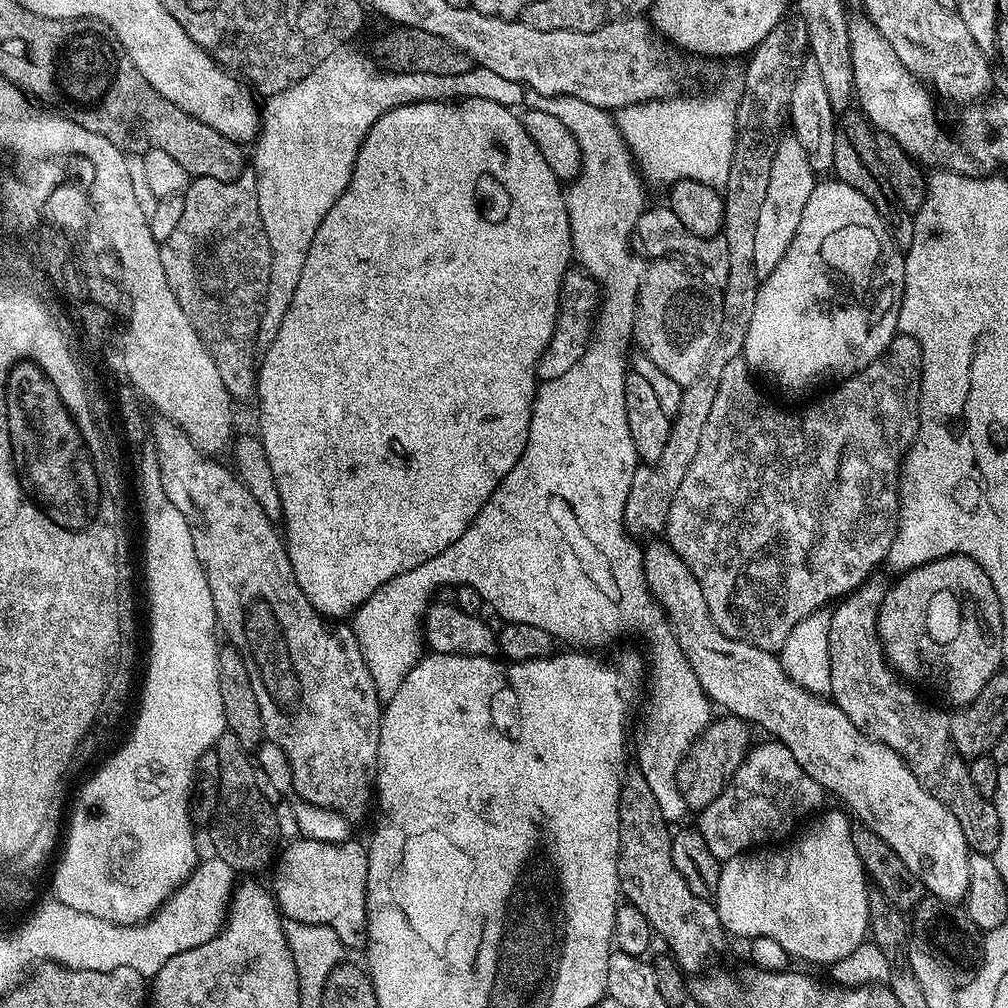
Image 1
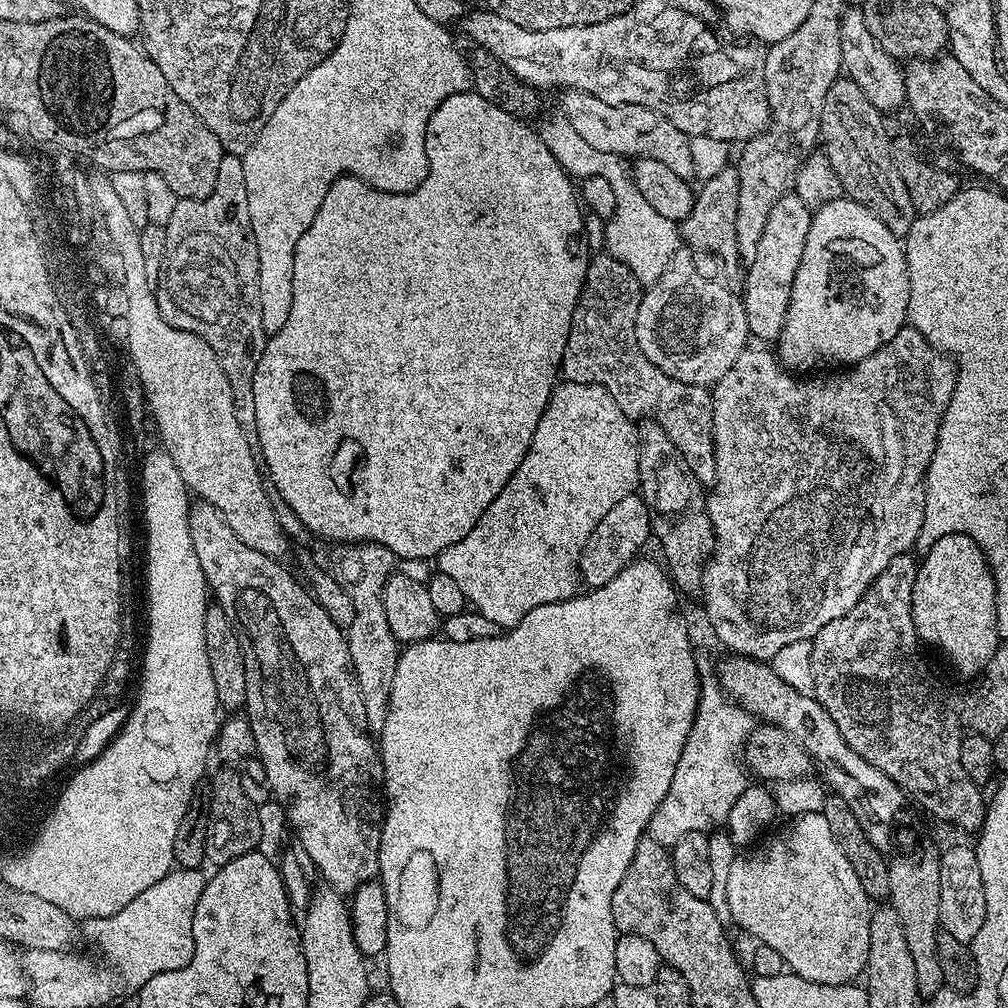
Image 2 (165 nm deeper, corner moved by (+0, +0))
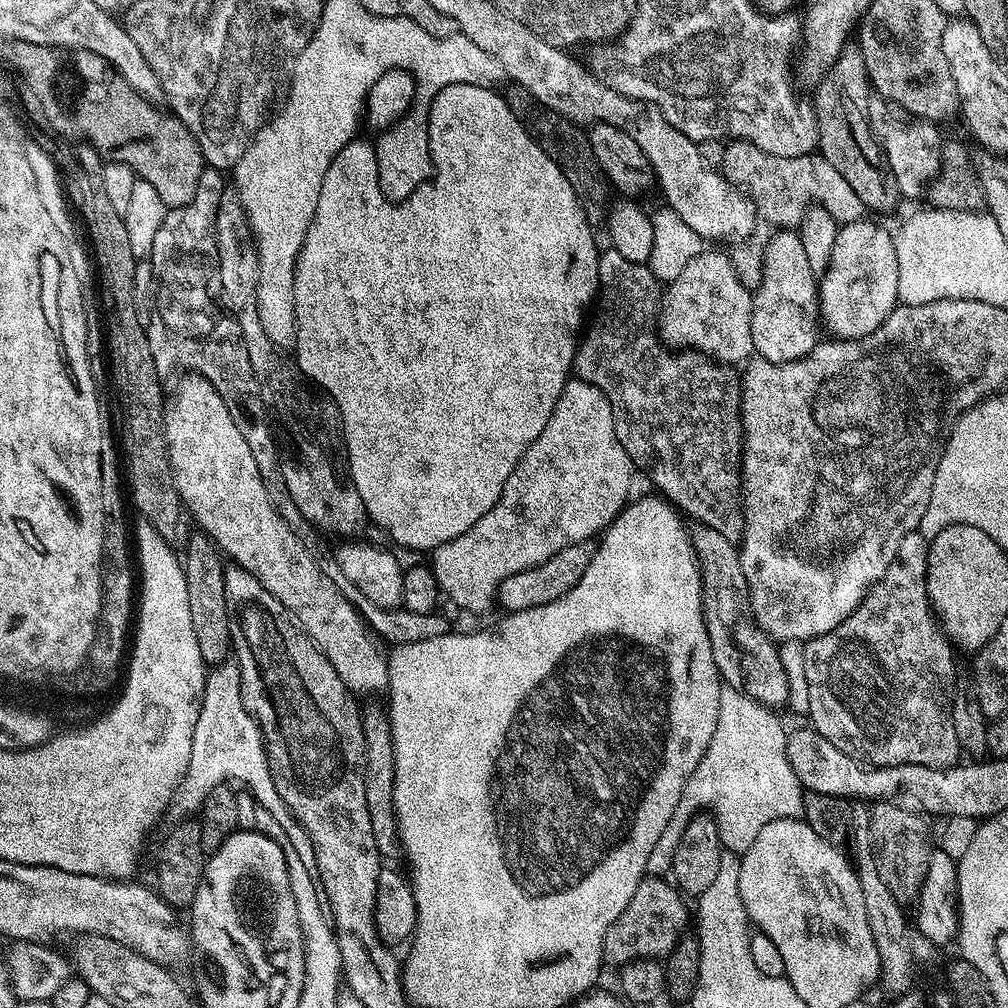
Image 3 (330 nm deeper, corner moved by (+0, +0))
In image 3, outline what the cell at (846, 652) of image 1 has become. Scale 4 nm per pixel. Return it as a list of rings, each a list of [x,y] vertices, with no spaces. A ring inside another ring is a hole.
[[[920,531],[906,534],[898,546],[898,554],[895,562],[886,570],[886,574],[864,596],[863,602],[848,615],[834,630],[830,630],[821,636],[813,636],[804,644],[806,654],[806,686],[810,690],[810,706],[806,713],[810,718],[811,727],[816,729],[822,738],[834,742],[842,754],[850,754],[850,758],[859,760],[874,768],[889,768],[899,764],[913,764],[914,766],[934,766],[935,768],[953,767],[961,759],[958,734],[954,734],[954,718],[952,717],[952,694],[958,687],[956,681],[956,664],[952,661],[953,645],[944,635],[940,621],[936,613],[932,611],[932,603],[928,597],[928,546]]]

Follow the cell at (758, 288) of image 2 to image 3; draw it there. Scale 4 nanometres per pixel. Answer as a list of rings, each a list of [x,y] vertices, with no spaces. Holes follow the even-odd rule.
[[[799,231],[775,232],[765,248],[761,284],[752,297],[750,334],[755,355],[761,360],[786,364],[810,354],[822,336],[820,289],[802,247]]]

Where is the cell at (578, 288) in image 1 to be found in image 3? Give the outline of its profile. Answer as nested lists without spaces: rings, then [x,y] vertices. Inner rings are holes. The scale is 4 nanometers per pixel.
[[[610,246],[605,247],[605,252],[603,249],[603,251],[599,253],[599,258],[598,282],[600,283],[600,287],[594,301],[594,311],[591,313],[590,323],[587,325],[582,339],[576,345],[576,359],[574,361],[575,375],[581,380],[590,382],[590,386],[598,386],[598,390],[602,390],[602,394],[606,394],[606,398],[610,402],[612,417],[614,418],[616,437],[622,446],[622,450],[626,450],[626,454],[632,460],[633,465],[635,465],[639,471],[641,468],[642,471],[648,472],[649,478],[661,488],[657,489],[659,489],[659,491],[663,493],[663,495],[667,497],[667,499],[671,501],[689,521],[691,521],[690,519],[696,520],[692,522],[709,528],[710,530],[716,530],[718,534],[722,534],[722,538],[728,538],[732,544],[739,545],[741,538],[744,537],[744,494],[742,491],[744,486],[744,477],[742,475],[744,466],[744,427],[740,421],[741,373],[737,371],[733,365],[719,364],[718,361],[710,360],[700,352],[673,350],[660,339],[658,317],[660,315],[660,302],[662,299],[662,283],[661,280],[651,272],[648,264],[629,262],[626,258],[622,258],[622,254],[618,254],[618,250],[614,250]]]

